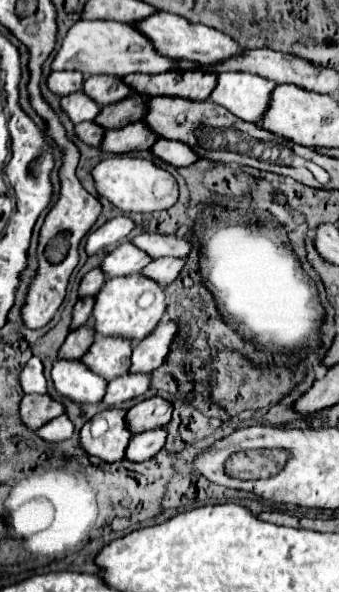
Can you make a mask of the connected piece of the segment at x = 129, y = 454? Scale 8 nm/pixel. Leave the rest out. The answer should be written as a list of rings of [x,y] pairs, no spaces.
[[[166,427],[150,429],[150,431],[134,435],[130,439],[128,449],[126,449],[126,459],[128,461],[146,461],[146,459],[152,459],[164,447],[166,437],[168,437]]]

